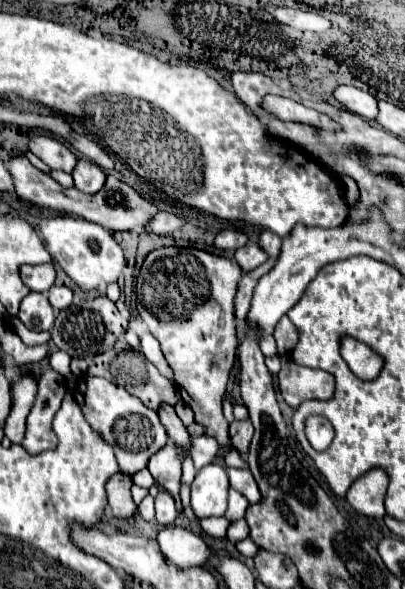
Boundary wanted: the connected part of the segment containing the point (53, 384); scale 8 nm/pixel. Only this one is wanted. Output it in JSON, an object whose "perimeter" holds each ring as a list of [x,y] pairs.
{"perimeter":[[[46,370],[38,380],[38,398],[30,410],[26,422],[26,438],[22,446],[30,454],[40,454],[48,448],[56,448],[57,437],[52,430],[54,412],[58,412],[60,402],[66,394],[66,380],[54,370]]]}

